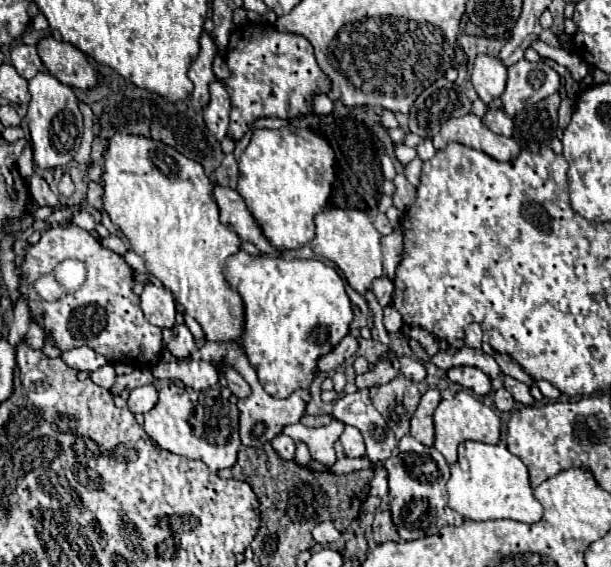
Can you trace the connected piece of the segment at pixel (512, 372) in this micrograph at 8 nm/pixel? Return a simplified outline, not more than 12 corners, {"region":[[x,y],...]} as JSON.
{"region":[[495,354],[503,374],[513,376],[525,384],[533,384],[533,378],[511,360],[509,356]]}

